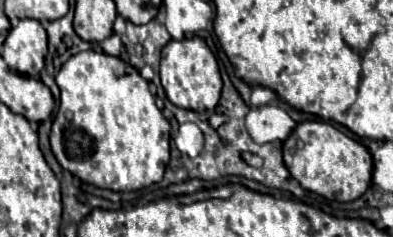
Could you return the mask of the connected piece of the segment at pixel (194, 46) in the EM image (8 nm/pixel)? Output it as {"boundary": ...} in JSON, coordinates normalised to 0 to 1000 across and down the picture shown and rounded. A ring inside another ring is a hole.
{"boundary":[[[511,156],[430,173],[410,224],[405,321],[425,418],[461,460],[537,468],[557,435],[562,367],[567,367],[557,274]]]}

